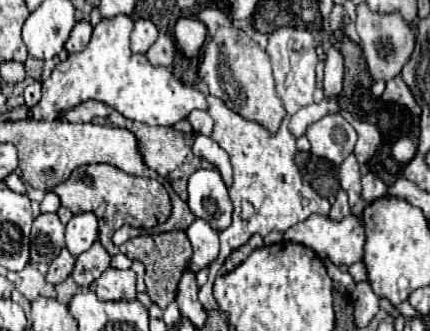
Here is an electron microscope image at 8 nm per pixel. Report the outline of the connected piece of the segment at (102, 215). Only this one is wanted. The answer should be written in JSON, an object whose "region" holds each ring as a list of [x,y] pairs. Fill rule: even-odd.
{"region":[[[110,164],[80,166],[78,170],[74,170],[74,174],[66,182],[56,186],[52,192],[56,192],[62,200],[62,206],[70,208],[74,214],[94,212],[98,216],[98,240],[102,242],[102,246],[108,250],[110,256],[120,252],[120,248],[116,248],[112,244],[114,224],[116,224],[116,230],[122,228],[124,224],[130,224],[136,228],[152,228],[158,222],[168,220],[172,214],[170,196],[158,180],[130,176]],[[160,194],[162,194],[162,198],[160,198]]]}

